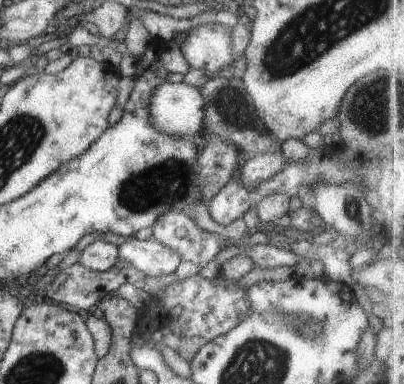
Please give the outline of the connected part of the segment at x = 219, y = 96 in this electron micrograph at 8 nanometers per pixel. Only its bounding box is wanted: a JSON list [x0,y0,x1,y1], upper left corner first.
[199,74,282,158]

